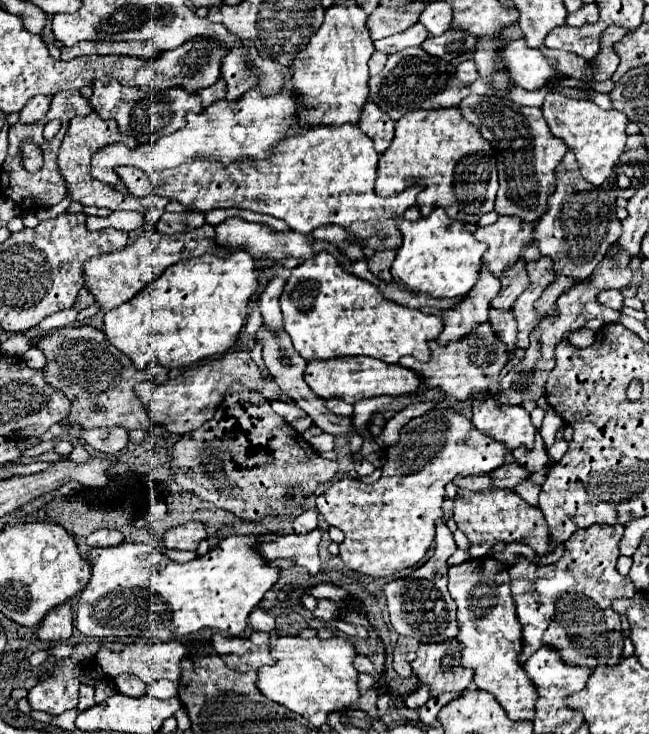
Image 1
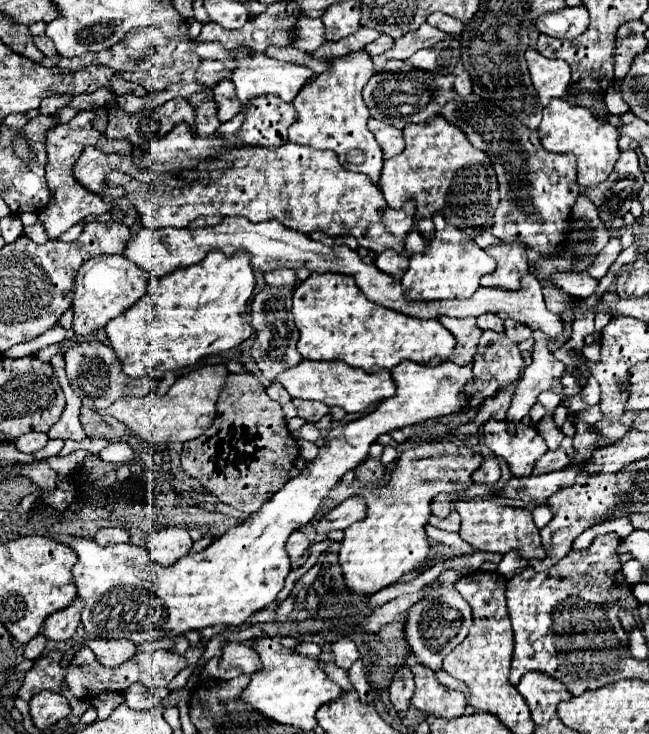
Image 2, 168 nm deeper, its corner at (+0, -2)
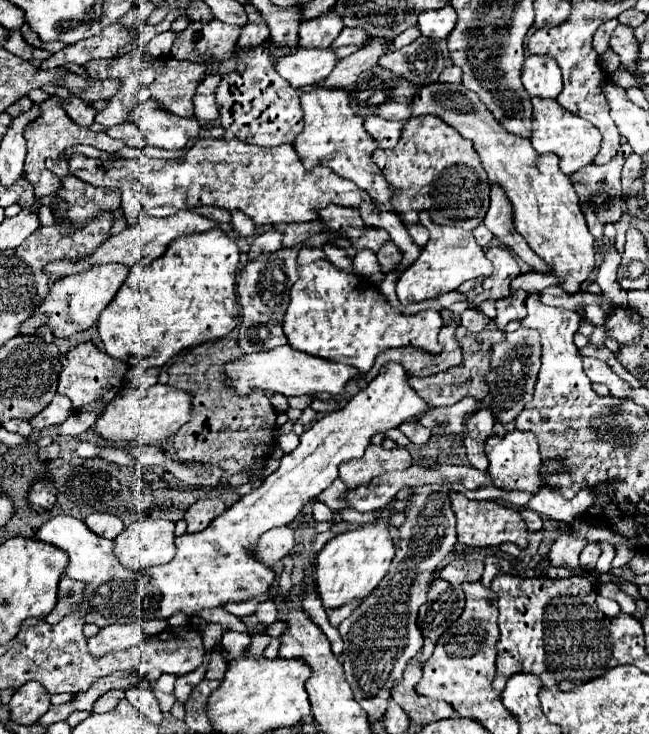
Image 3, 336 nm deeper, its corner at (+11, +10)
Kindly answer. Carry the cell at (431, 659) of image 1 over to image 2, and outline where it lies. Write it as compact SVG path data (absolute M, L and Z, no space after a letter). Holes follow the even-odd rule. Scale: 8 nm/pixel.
M414 666L414 696L412 706L418 708L424 716L436 716L436 718L458 718L466 714L466 698L462 692L454 692L444 688L434 672L426 666Z

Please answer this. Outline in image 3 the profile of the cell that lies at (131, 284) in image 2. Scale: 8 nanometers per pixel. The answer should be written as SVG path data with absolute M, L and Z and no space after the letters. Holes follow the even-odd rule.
M97 264L77 276L67 276L55 286L51 286L47 300L35 310L35 314L47 312L49 320L45 324L49 324L55 330L55 336L69 338L71 334L87 330L97 322L101 310L115 298L117 290L123 286L127 276L129 268L123 264Z

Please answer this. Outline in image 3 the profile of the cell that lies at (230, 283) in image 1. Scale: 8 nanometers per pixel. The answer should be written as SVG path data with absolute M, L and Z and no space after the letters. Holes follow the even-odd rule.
M221 228L177 238L169 244L167 252L153 264L135 264L113 302L105 308L105 312L101 312L97 320L105 352L129 364L131 368L151 368L165 366L169 358L179 354L183 348L191 348L227 336L239 322L239 304L235 296L237 266L239 248L235 240Z

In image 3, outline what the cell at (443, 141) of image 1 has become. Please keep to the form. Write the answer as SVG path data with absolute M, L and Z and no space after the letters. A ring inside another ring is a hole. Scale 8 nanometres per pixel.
M437 116L409 118L403 126L399 144L393 150L375 150L373 162L383 170L387 182L393 188L393 198L391 198L393 208L405 218L411 212L429 210L437 224L455 224L463 230L473 230L483 222L483 216L489 208L489 184L487 184L487 174L481 166L481 160L473 144L461 138L461 134L455 128L449 128L449 124L445 124L443 120L437 120Z

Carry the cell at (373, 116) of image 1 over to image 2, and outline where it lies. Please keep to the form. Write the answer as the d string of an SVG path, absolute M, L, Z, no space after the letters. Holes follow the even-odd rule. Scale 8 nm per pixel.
M370 118L368 128L376 136L378 144L382 146L384 158L392 158L392 156L396 156L396 154L400 154L404 150L406 144L404 144L402 130L396 130L396 128L384 124L382 120L374 120L374 118Z

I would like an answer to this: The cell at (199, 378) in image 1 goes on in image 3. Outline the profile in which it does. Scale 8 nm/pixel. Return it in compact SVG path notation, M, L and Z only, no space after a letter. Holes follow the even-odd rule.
M155 384L147 390L141 388L123 388L105 408L105 412L95 422L95 432L99 432L103 438L113 440L117 448L127 446L129 442L141 442L141 444L153 444L157 440L173 436L185 422L191 418L193 402L191 392L177 390L169 384Z

